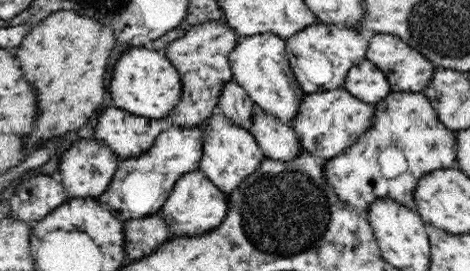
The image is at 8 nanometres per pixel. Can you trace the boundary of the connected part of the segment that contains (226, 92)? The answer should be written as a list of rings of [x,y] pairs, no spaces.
[[[234,81],[223,83],[219,94],[217,108],[233,122],[234,125],[249,129],[252,125],[252,109],[255,103],[251,97]]]

